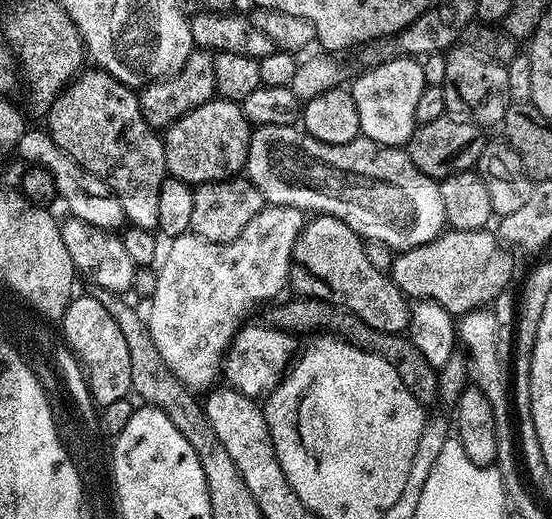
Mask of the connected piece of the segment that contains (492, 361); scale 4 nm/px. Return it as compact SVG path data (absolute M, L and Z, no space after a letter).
M485 306L461 315L458 320L458 344L468 355L468 372L472 375L471 383L480 388L482 394L489 399L493 407L494 422L496 423L497 454L494 467L501 472L502 482L521 480L518 471L518 456L514 451L514 428L510 423L510 384L504 380L504 368L500 365L500 336L496 333L496 316L492 308Z

